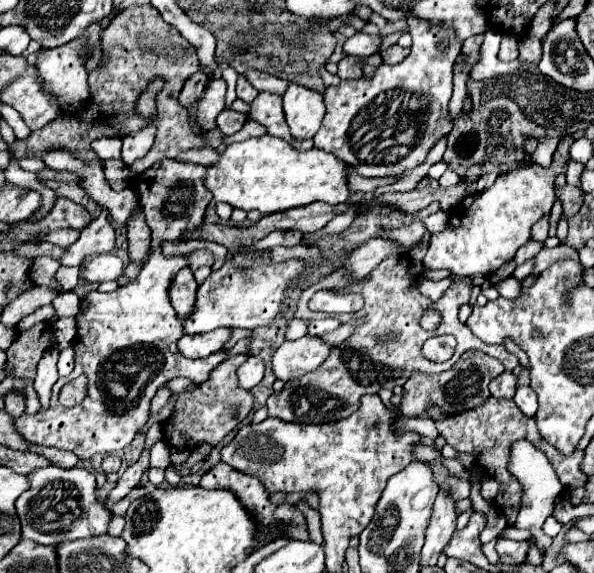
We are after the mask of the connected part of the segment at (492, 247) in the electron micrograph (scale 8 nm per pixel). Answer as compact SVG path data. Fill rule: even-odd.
M570 137L560 141L550 169L544 169L536 163L528 167L522 165L516 171L498 177L494 185L484 193L472 193L460 201L450 213L448 227L442 233L432 235L424 265L428 269L448 269L452 275L462 277L474 273L494 273L504 263L512 261L516 251L530 241L532 225L540 217L548 215L556 203L554 177L564 171L564 161L568 157L570 145Z

